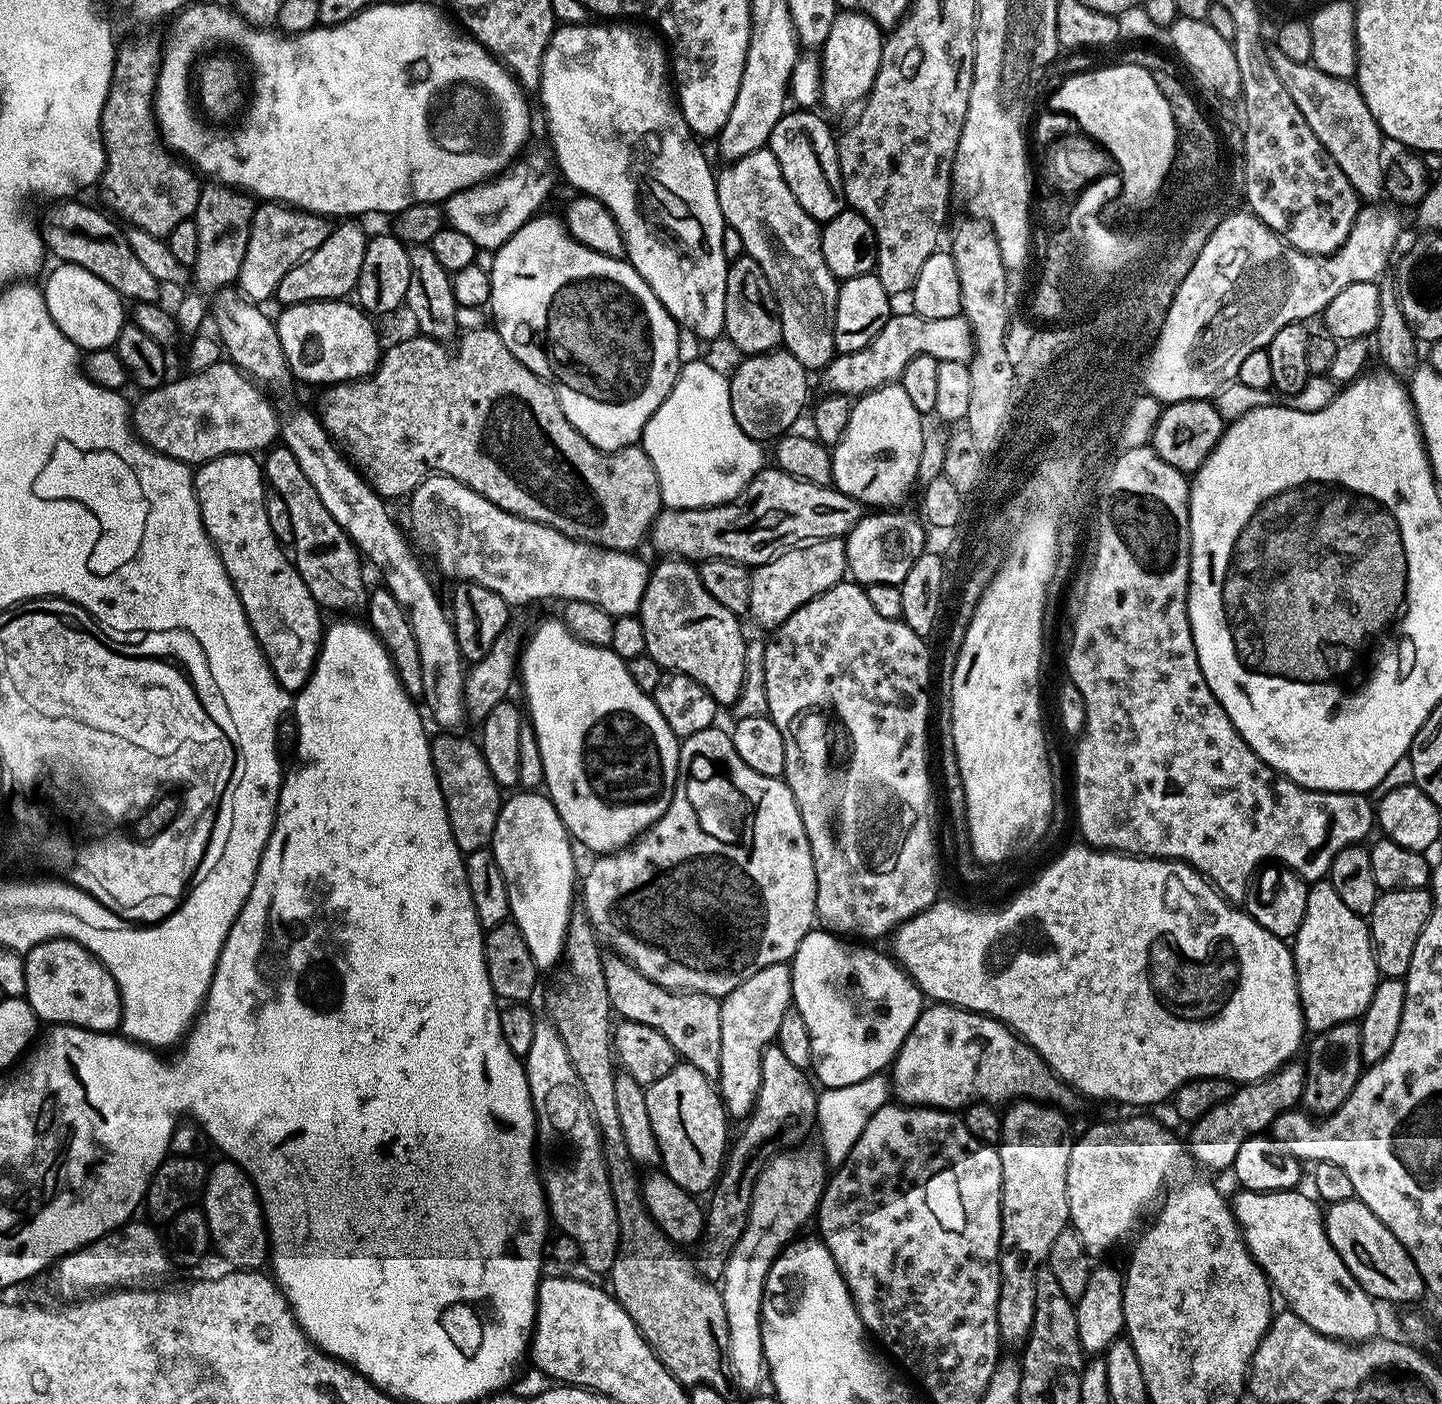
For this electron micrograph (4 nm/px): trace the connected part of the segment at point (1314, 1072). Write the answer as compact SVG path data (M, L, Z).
M1347 1020L1338 1026L1330 1026L1326 1030L1315 1033L1307 1041L1308 1060L1304 1064L1303 1111L1317 1117L1329 1116L1354 1090L1360 1081L1360 1074L1365 1067L1362 1058L1362 1038L1359 1023Z

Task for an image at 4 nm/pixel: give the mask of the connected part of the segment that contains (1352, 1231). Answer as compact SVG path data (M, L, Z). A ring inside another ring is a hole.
M1354 1199L1327 1205L1324 1212L1324 1228L1330 1242L1354 1274L1354 1278L1377 1301L1389 1300L1392 1304L1404 1304L1416 1296L1416 1288L1423 1289L1424 1278L1414 1258L1394 1238L1394 1234L1380 1221L1378 1214L1362 1201Z

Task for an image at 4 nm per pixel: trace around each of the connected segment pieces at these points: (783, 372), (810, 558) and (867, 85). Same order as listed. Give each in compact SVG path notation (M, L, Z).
M781 346L773 348L771 352L763 352L757 356L744 356L741 364L737 366L728 376L730 386L730 410L734 410L734 422L742 426L742 434L749 436L751 440L757 442L775 441L777 438L791 433L796 424L796 419L804 412L804 407L808 404L808 376L809 369L794 358L788 349Z
M832 536L829 540L790 548L773 560L767 560L765 564L755 565L751 569L748 616L767 630L775 630L782 622L786 622L786 618L790 618L790 614L794 614L794 610L806 606L806 602L818 598L818 594L841 583L847 572L846 546L841 537Z
M841 11L819 53L820 94L822 104L832 112L840 112L851 104L859 105L874 86L884 49L885 33L869 16L860 12Z

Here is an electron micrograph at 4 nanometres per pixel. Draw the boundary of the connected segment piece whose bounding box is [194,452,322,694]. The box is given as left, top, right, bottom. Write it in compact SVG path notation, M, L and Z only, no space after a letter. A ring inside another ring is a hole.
M232 452L229 456L219 456L199 465L194 472L196 501L200 503L200 517L204 528L215 544L216 551L220 553L222 566L242 602L252 633L256 635L258 646L264 651L264 657L272 667L274 678L287 692L295 694L308 683L320 653L322 609L310 594L306 582L302 582L302 578L299 577L289 553L278 542L278 538L274 538L274 530L270 530L270 518L266 518L264 505L265 475L261 461L256 459L257 457L252 454Z

